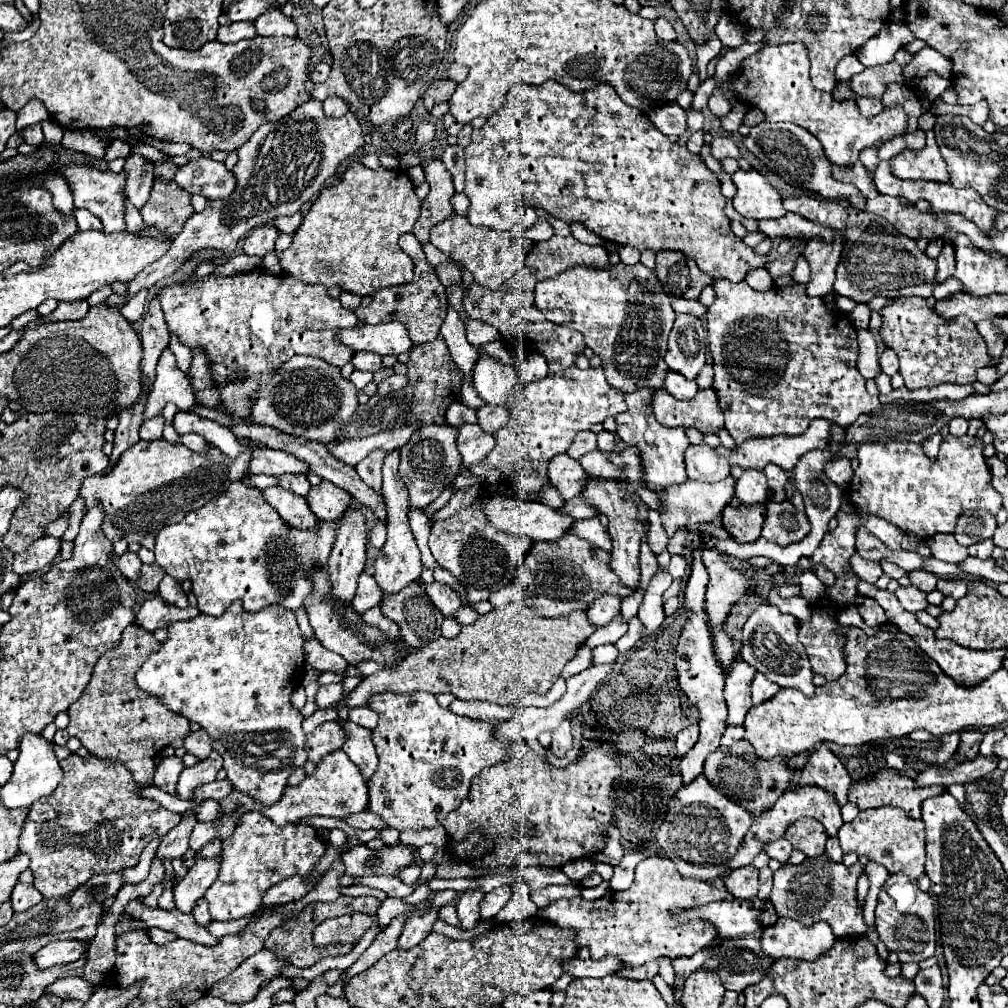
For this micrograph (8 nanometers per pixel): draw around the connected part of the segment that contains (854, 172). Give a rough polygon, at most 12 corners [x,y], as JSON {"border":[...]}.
{"border":[[862,163],[832,167],[836,181],[856,185],[866,199],[878,195]]}

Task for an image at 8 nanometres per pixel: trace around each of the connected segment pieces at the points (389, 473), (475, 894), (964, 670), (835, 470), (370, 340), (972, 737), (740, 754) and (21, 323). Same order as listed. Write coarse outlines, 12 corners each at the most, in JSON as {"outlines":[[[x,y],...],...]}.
{"outlines":[[[400,451],[384,459],[388,539],[374,563],[382,595],[416,581],[420,551],[408,525]],[[478,889],[462,893],[456,903],[458,917],[466,929],[480,921]],[[858,581],[888,621],[908,633],[958,685],[976,685],[1002,667],[1004,651],[968,651],[936,639],[890,591]],[[836,459],[824,467],[828,479],[844,489],[852,479],[848,459]],[[404,323],[340,331],[354,351],[400,355],[414,347]],[[980,731],[960,733],[956,751],[960,761],[980,755]],[[740,739],[708,755],[704,775],[754,817],[792,783],[788,759]],[[36,309],[16,317],[10,327],[24,329],[30,321],[38,319]]]}

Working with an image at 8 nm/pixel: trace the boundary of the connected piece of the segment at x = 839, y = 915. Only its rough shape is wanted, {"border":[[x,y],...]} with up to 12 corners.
{"border":[[808,857],[774,873],[778,917],[864,937],[864,867]]}

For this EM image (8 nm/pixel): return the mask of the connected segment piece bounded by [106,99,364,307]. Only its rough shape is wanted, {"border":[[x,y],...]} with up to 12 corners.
{"border":[[308,99],[238,149],[236,187],[150,263],[162,285],[202,247],[236,243],[316,197],[364,145],[358,117]]}

